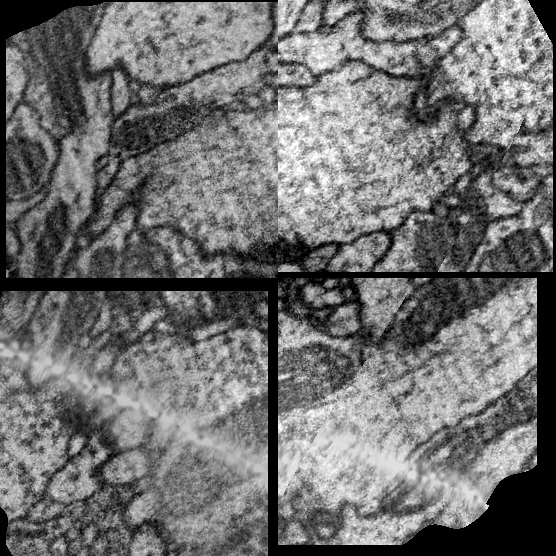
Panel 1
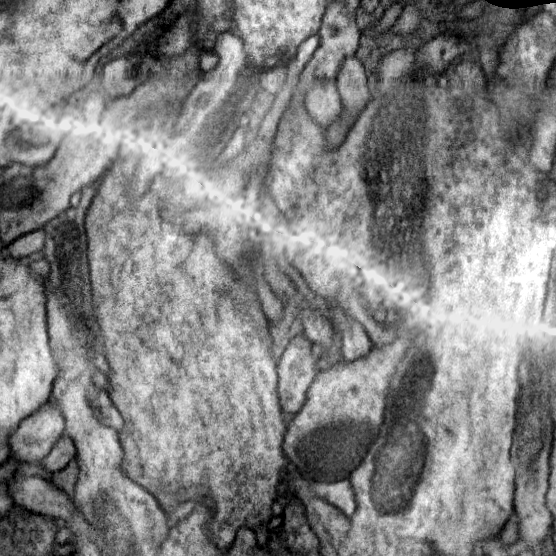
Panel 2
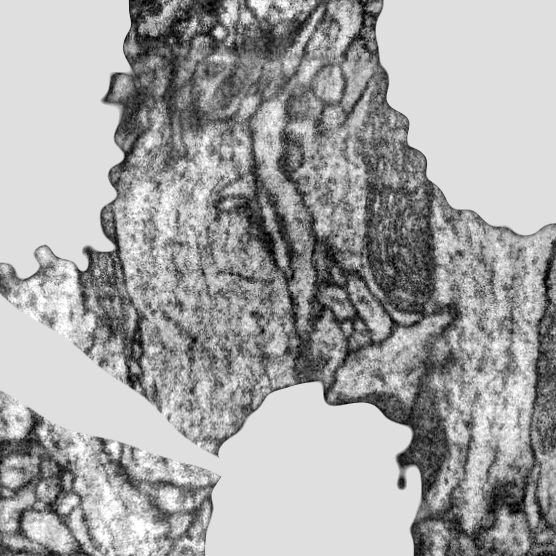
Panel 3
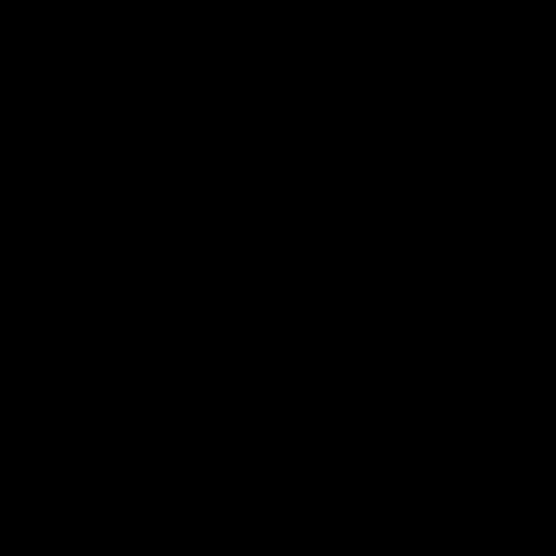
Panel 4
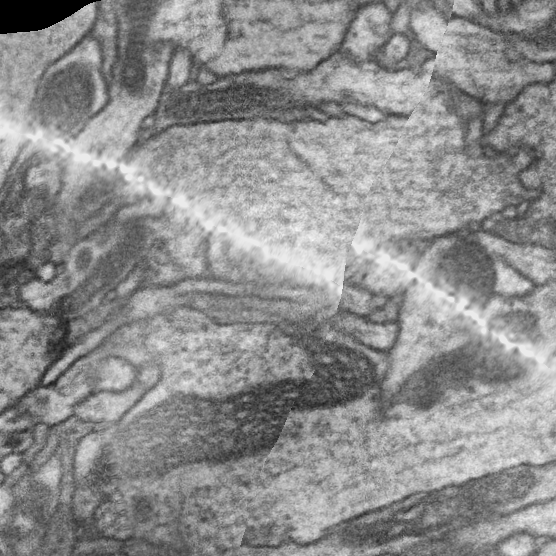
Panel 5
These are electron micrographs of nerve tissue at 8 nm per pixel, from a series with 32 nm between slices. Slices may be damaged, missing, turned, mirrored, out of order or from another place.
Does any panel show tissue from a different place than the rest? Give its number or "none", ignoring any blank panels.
none

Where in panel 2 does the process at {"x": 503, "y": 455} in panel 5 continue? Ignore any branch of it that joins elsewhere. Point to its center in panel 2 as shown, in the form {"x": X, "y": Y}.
{"x": 426, "y": 222}

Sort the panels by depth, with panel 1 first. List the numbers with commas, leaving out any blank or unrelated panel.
1, 2, 5, 3

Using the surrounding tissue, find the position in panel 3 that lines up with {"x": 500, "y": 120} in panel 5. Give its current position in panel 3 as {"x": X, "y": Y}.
{"x": 191, "y": 529}

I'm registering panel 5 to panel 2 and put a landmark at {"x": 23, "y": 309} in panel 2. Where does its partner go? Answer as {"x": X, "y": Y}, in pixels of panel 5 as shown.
{"x": 243, "y": 48}

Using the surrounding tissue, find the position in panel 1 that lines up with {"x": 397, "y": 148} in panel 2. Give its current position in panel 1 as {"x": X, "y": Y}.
{"x": 208, "y": 471}

